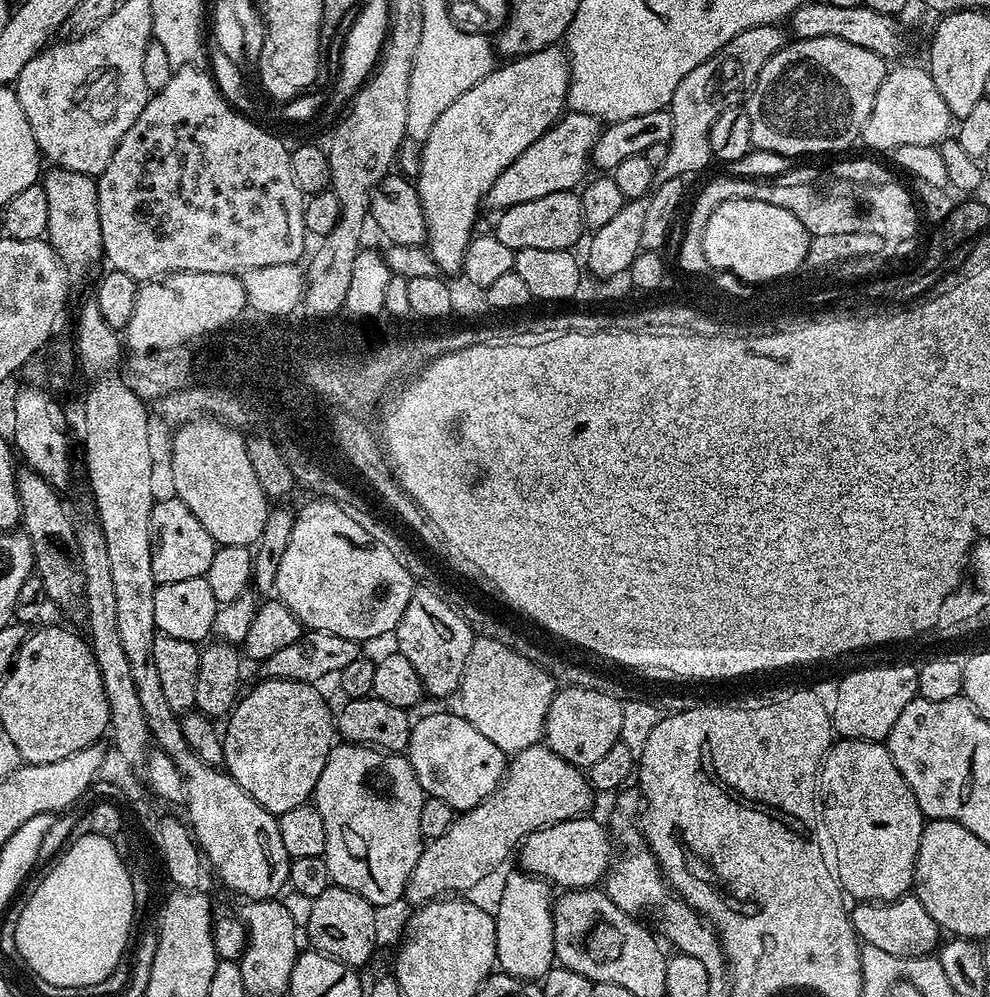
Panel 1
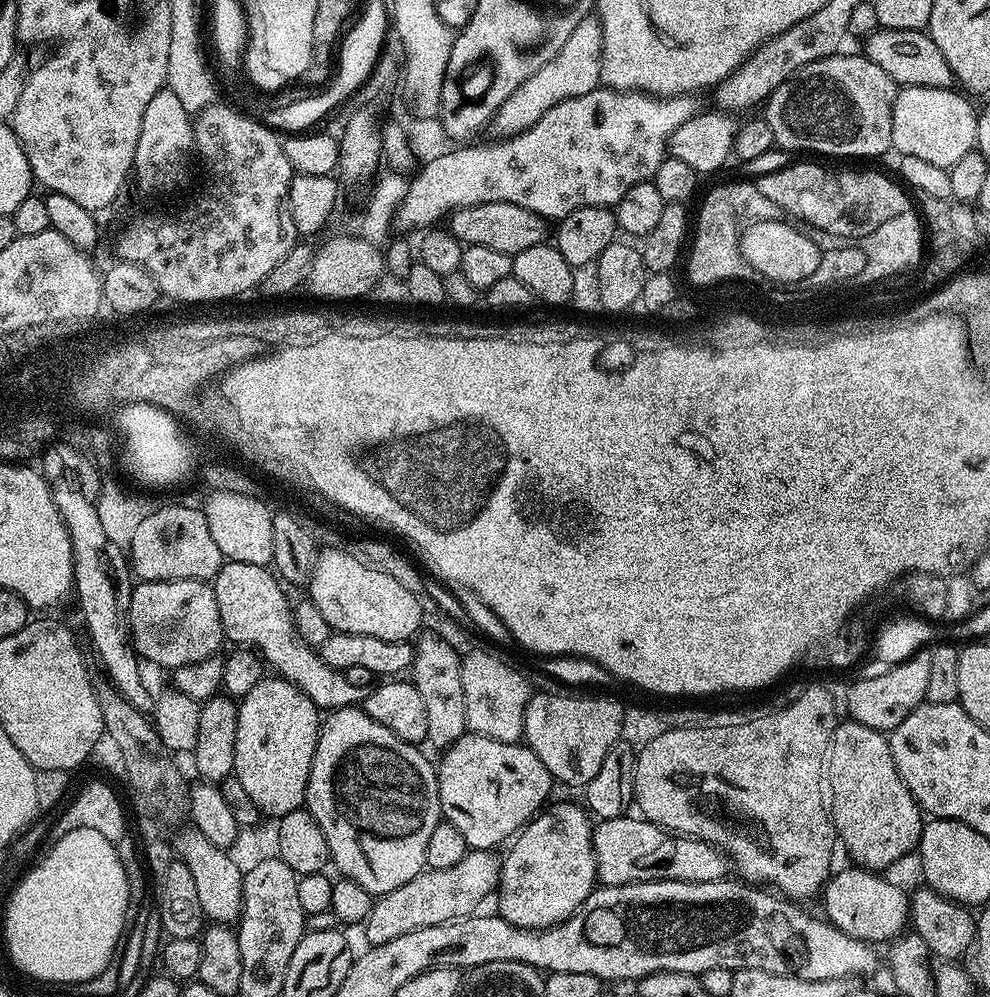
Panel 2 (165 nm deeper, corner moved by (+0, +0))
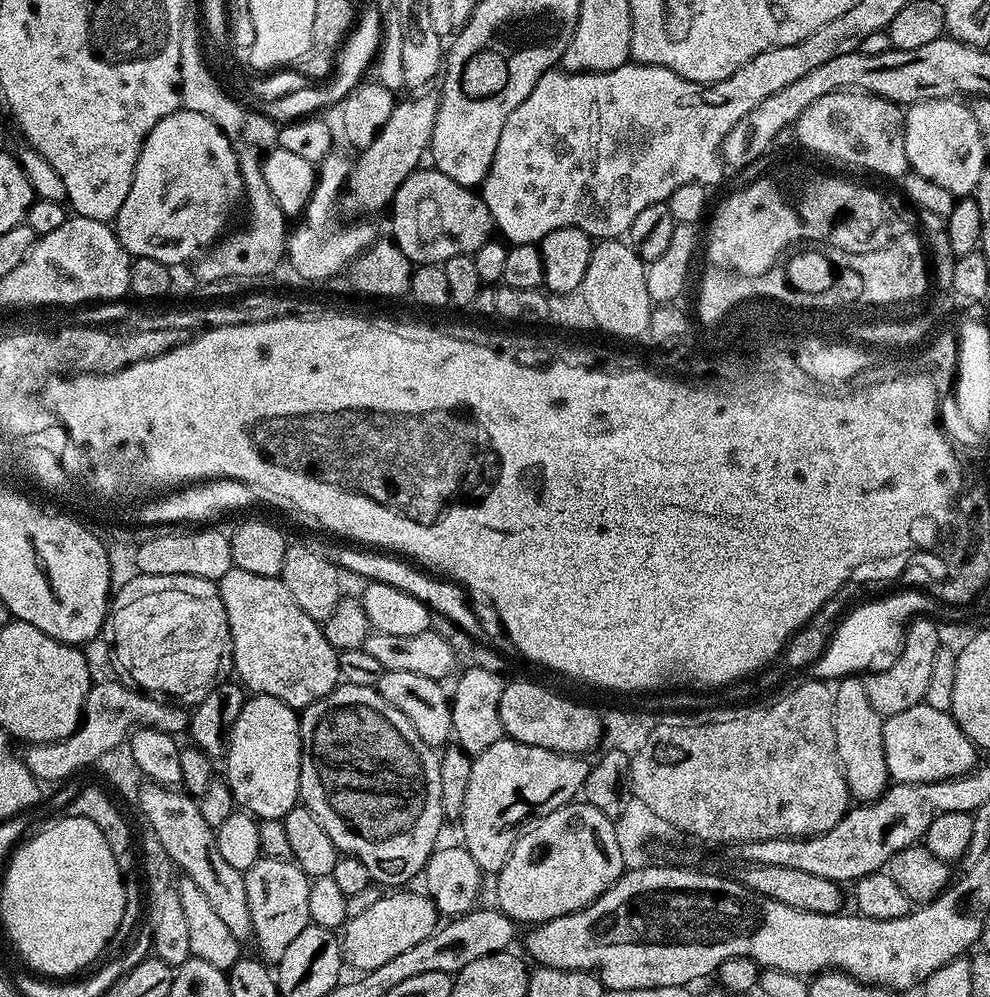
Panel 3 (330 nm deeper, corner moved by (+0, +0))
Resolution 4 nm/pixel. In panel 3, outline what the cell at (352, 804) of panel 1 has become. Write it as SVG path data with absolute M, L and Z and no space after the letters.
M341 682L330 694L316 700L309 708L303 709L299 713L299 717L300 741L302 742L300 800L303 807L309 808L314 814L314 818L318 818L318 822L322 822L322 830L326 830L326 834L330 834L337 852L358 858L358 862L362 862L362 866L366 866L366 870L370 870L372 879L377 885L404 886L407 885L404 884L407 880L412 880L415 876L417 879L423 873L430 854L438 847L436 839L440 836L440 827L445 827L446 824L442 810L442 774L440 773L440 758L437 749L426 746L426 742L422 742L418 730L414 730L414 726L410 726L410 718L406 718L406 714L402 714L402 710L394 710L394 706L390 706L390 702L386 702L386 698L382 698L382 694L370 686L354 686Z

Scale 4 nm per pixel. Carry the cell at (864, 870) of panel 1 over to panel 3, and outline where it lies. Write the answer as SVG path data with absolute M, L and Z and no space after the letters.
M847 675L835 685L832 693L832 721L836 758L844 772L851 799L856 802L877 800L890 784L882 742L885 717L874 710L874 706L870 706L863 679Z

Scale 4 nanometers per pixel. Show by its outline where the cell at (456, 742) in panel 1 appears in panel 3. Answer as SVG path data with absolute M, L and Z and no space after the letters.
M507 738L475 753L458 827L464 831L462 846L478 862L481 873L499 874L524 831L581 795L590 769L584 760L580 754L555 752Z

